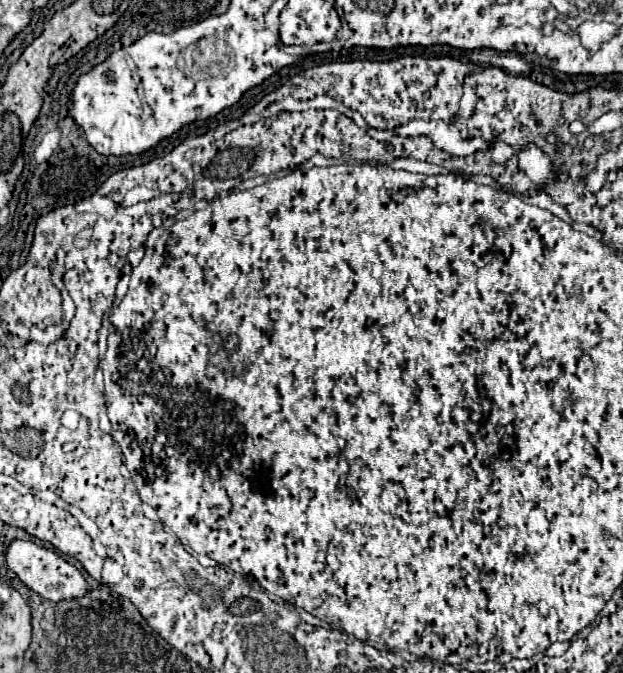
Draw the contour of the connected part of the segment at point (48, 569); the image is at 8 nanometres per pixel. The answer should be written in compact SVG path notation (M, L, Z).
M15 539L7 545L5 557L7 557L7 567L19 577L19 581L23 585L27 585L31 591L39 593L43 599L63 601L63 599L73 599L73 597L81 597L83 593L87 593L87 583L85 583L83 575L71 563L67 563L63 557L59 557L53 549L41 547L33 541Z

